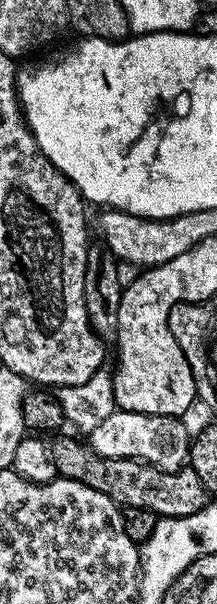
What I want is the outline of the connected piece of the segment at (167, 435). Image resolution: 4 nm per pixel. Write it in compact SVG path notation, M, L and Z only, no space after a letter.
M117 409L88 434L88 445L102 457L141 460L167 473L176 473L187 465L191 455L190 431L184 422L174 416L146 415Z

